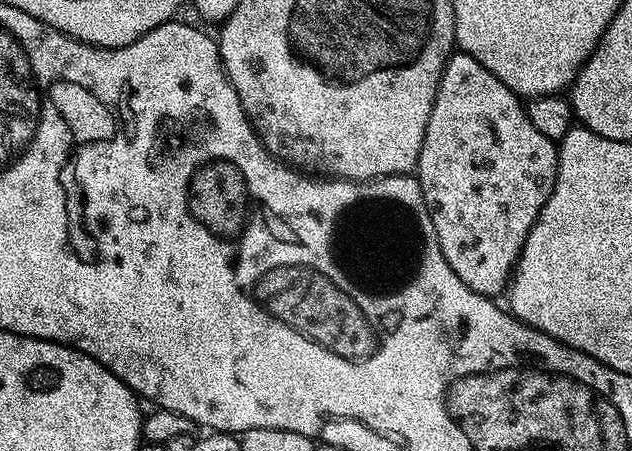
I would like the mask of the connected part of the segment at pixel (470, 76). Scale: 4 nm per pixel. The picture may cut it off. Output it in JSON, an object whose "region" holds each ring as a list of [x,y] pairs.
{"region":[[[453,51],[442,70],[442,78],[438,82],[434,110],[430,110],[430,122],[426,122],[426,138],[422,138],[422,154],[416,163],[414,175],[420,182],[428,213],[434,222],[434,234],[438,234],[438,246],[442,246],[442,254],[446,254],[446,262],[450,262],[450,270],[454,270],[454,274],[458,274],[458,278],[462,278],[462,282],[466,282],[466,286],[470,286],[470,290],[483,296],[496,298],[499,297],[499,292],[501,295],[507,289],[516,267],[516,259],[520,256],[522,246],[526,242],[542,206],[546,206],[546,202],[554,190],[557,174],[557,141],[546,138],[546,134],[534,130],[534,122],[530,122],[521,97],[509,90],[502,82],[498,82],[498,78],[494,78],[494,74],[490,74],[490,70],[486,70],[486,66],[482,66],[482,62],[470,58],[470,54],[465,52]]]}

